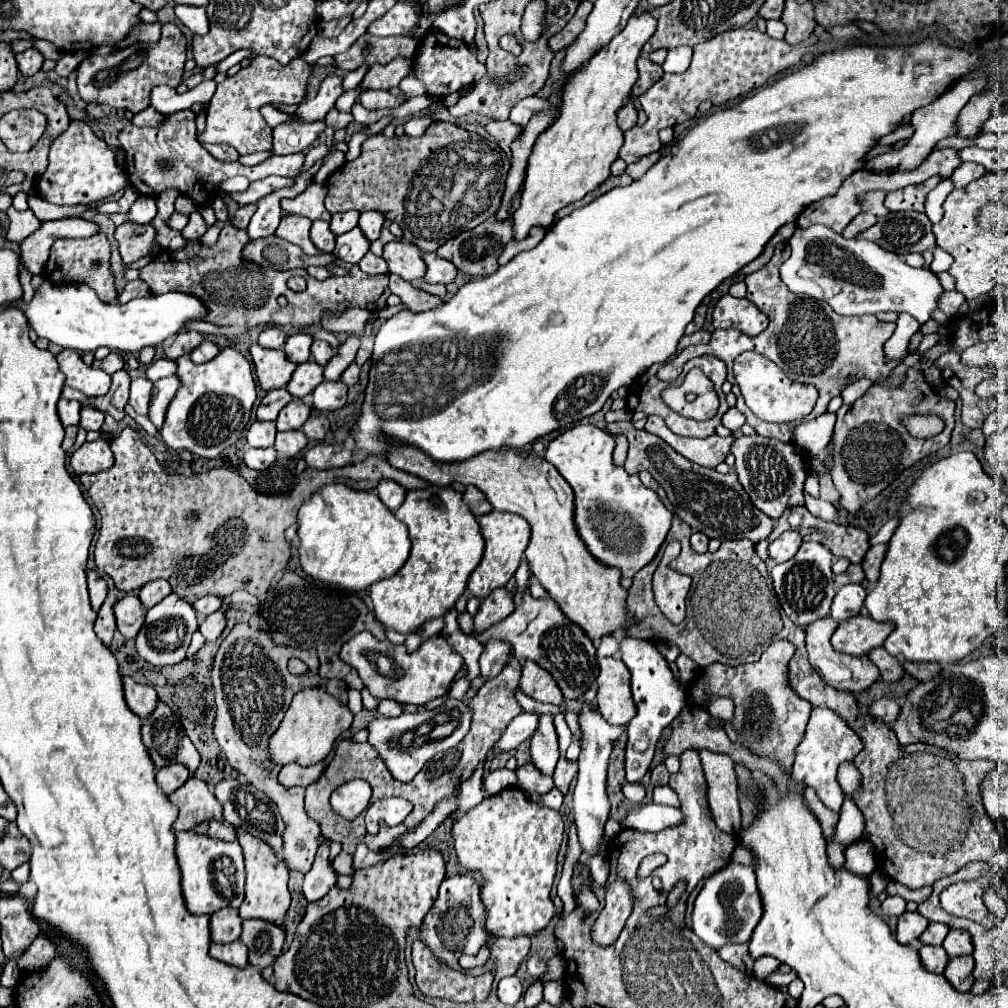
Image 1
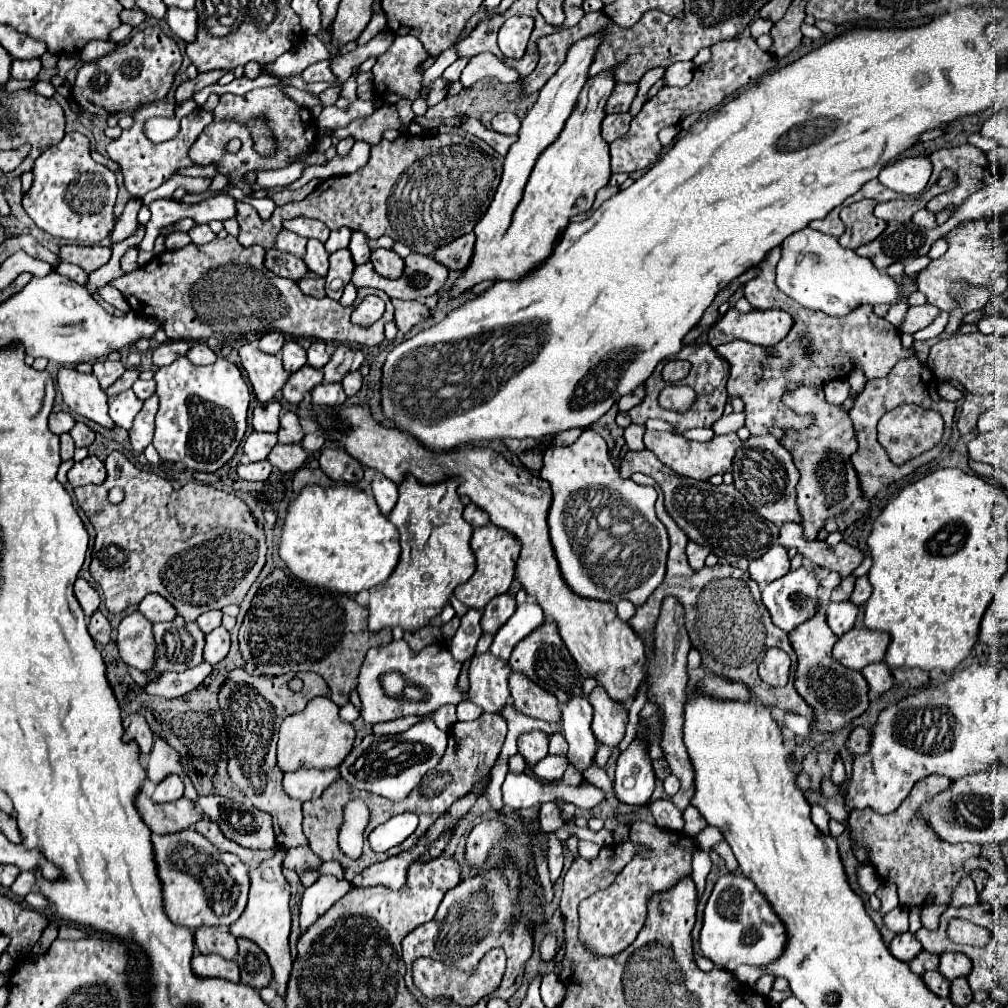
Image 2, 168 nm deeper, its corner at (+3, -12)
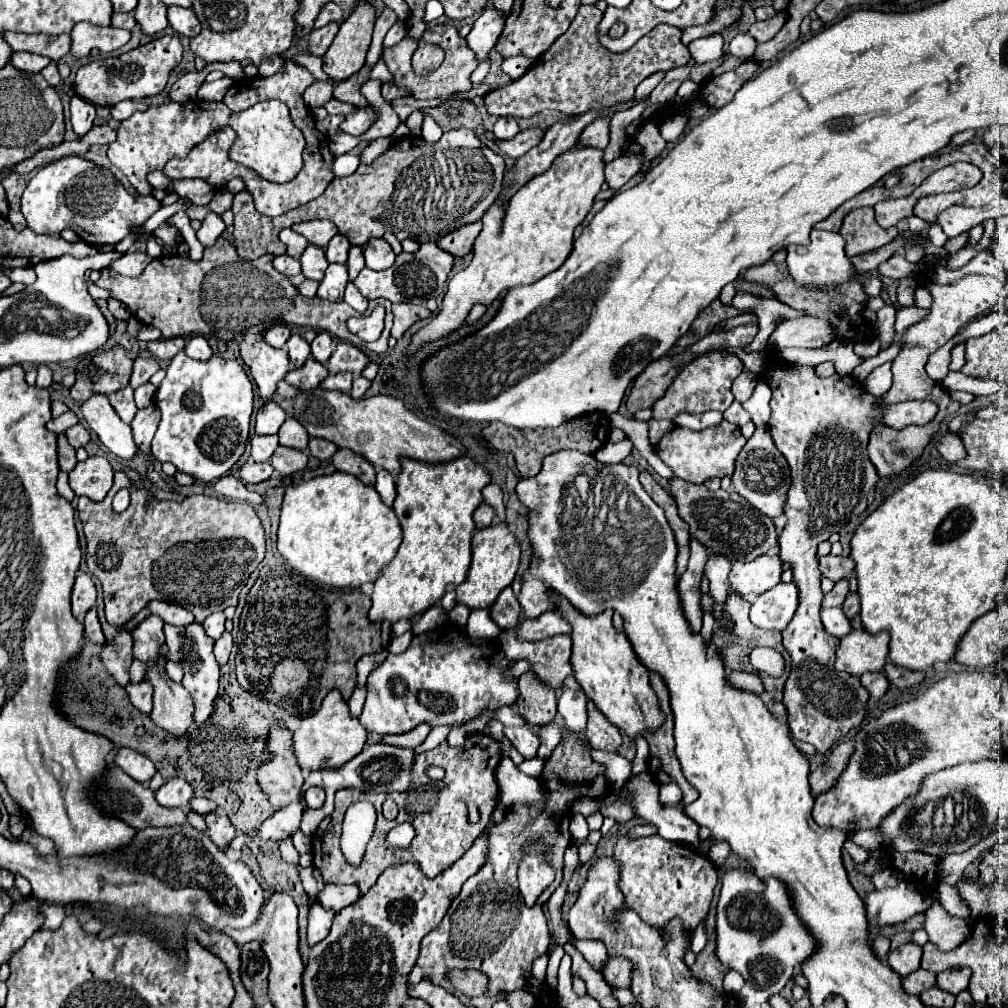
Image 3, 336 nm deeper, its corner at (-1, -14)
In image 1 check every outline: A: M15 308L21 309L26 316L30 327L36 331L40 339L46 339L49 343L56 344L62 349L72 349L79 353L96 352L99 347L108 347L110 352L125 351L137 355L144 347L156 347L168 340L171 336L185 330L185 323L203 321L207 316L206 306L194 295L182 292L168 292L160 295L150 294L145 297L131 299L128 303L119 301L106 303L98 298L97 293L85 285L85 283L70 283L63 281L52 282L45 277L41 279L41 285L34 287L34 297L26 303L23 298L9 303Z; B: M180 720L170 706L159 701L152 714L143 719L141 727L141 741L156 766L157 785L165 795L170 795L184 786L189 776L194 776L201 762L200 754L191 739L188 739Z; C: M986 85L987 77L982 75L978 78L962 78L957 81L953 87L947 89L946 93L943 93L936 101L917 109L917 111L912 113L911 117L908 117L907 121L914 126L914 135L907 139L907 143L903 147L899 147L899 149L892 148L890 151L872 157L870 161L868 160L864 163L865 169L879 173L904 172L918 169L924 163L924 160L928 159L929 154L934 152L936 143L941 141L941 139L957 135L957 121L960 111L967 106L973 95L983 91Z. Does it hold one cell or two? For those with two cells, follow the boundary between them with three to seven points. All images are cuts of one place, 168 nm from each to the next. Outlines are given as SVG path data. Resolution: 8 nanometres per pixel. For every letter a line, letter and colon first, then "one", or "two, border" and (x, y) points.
A: one
B: two, border (157, 770), (162, 765), (181, 762), (191, 775)
C: one

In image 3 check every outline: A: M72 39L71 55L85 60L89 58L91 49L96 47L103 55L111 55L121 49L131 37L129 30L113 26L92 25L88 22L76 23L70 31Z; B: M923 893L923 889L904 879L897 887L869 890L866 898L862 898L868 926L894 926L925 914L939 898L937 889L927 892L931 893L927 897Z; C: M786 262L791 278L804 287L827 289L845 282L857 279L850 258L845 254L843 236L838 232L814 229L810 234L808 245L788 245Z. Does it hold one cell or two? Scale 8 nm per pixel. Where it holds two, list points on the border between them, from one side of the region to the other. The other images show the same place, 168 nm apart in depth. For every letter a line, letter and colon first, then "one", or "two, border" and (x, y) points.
A: one
B: one
C: one

